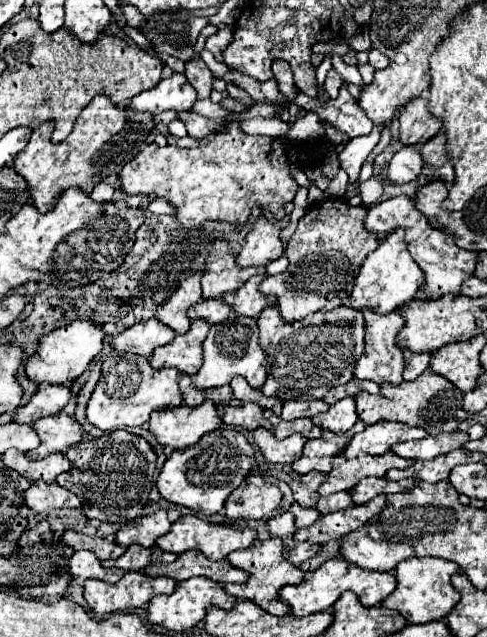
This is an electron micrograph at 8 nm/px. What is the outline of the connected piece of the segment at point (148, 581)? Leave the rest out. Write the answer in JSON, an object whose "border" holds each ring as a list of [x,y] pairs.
{"border":[[[127,571],[119,583],[105,583],[97,579],[85,581],[85,601],[97,617],[105,617],[115,611],[127,611],[145,607],[153,595],[173,593],[177,587],[175,579],[149,577],[143,571]]]}

